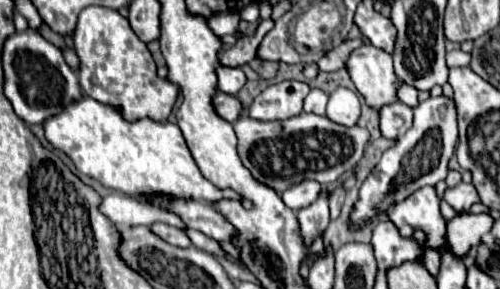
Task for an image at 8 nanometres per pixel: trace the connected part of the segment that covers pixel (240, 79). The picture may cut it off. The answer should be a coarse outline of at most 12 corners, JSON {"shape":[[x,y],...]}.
{"shape":[[216,66],[218,90],[238,94],[246,82],[240,68]]}

